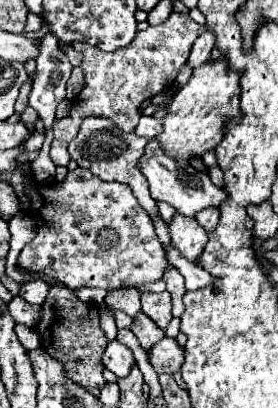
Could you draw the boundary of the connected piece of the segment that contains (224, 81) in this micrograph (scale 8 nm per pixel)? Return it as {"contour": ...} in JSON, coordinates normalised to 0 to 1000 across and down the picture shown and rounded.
{"contour":[[[799,140],[777,150],[748,150],[741,164],[691,179],[683,199],[626,233],[597,282],[583,287],[583,326],[554,336],[554,346],[576,350],[604,385],[633,395],[683,395],[691,385],[727,385],[741,370],[777,365],[777,355],[806,336],[799,316],[813,292],[856,287],[856,194],[856,174],[827,174]]]}

